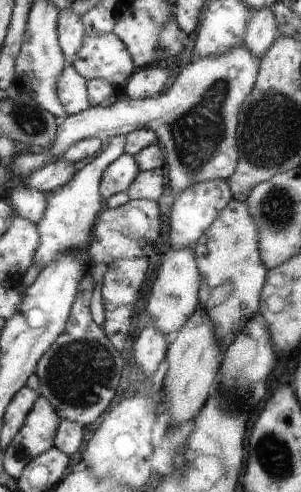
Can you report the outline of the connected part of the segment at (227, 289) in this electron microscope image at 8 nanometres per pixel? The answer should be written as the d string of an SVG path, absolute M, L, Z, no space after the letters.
M232 199L192 249L202 275L199 304L206 307L226 349L247 325L246 321L259 312L263 288L268 277L266 264L262 261L262 251L259 249L258 223L248 202Z

